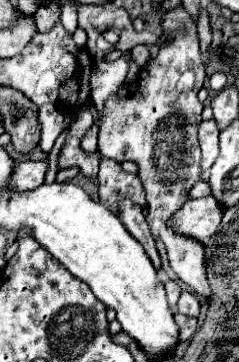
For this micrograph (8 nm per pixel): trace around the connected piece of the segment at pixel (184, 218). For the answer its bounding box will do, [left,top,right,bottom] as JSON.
[168,197,222,241]

